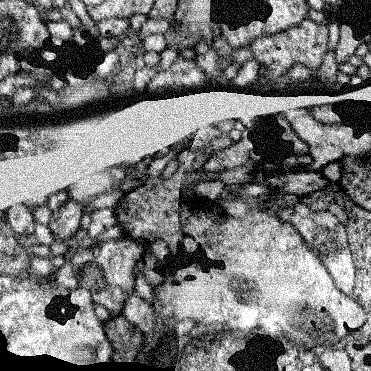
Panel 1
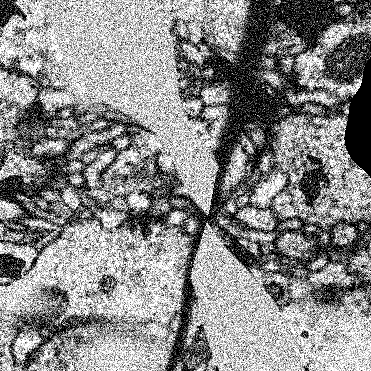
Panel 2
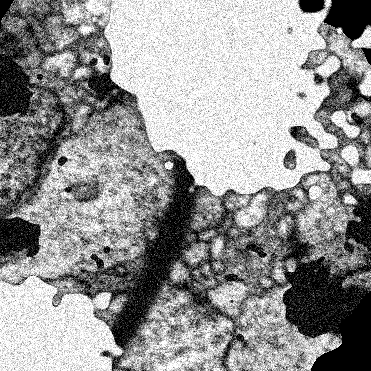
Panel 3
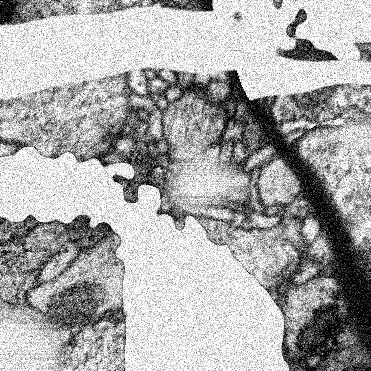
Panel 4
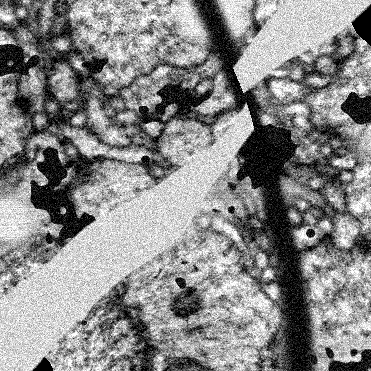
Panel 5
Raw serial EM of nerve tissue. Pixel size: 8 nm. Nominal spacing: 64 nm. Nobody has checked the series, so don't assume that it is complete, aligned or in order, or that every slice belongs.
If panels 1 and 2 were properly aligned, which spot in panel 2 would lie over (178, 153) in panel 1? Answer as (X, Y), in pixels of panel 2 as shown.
(190, 210)

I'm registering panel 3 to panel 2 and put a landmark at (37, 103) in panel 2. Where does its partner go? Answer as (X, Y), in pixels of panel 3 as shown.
(217, 312)

